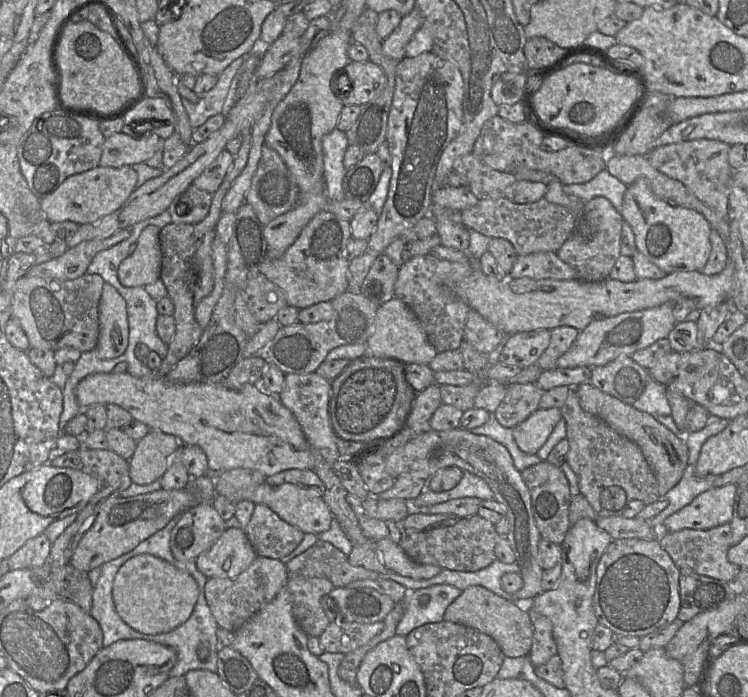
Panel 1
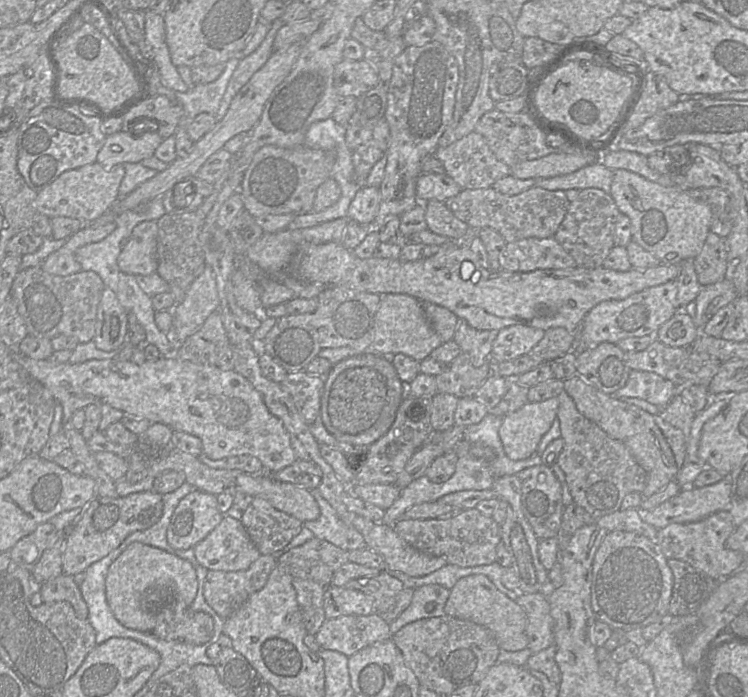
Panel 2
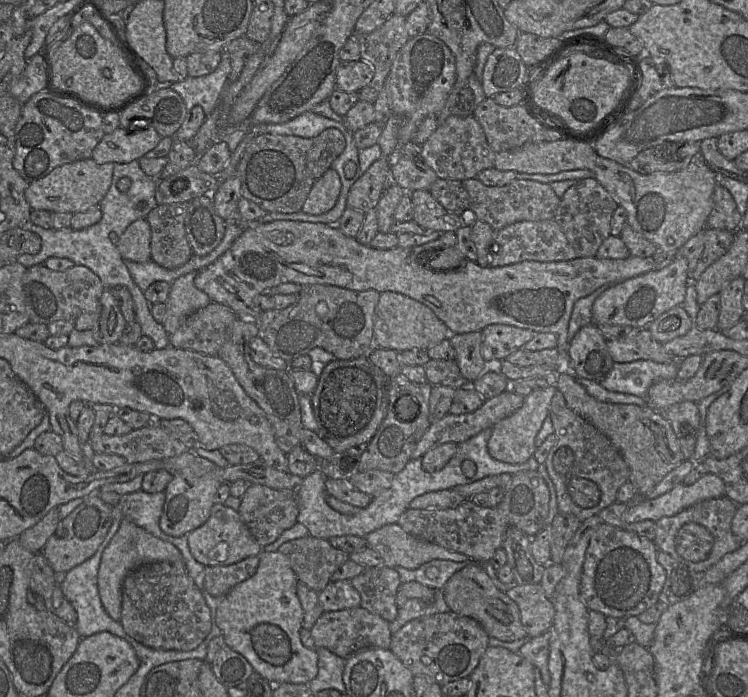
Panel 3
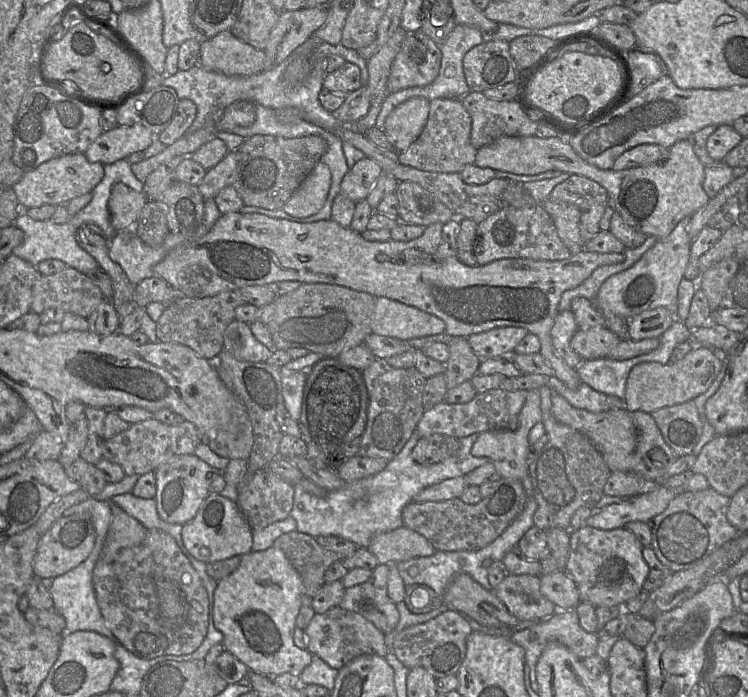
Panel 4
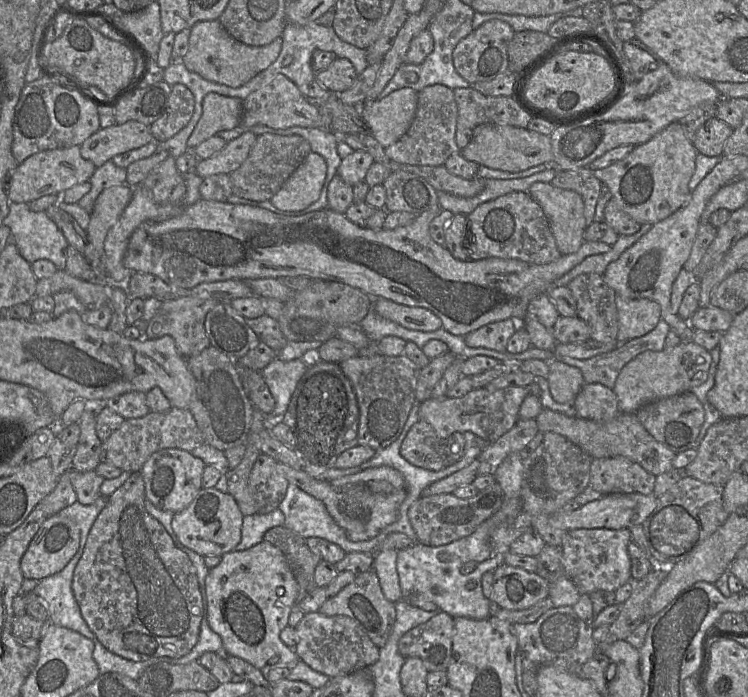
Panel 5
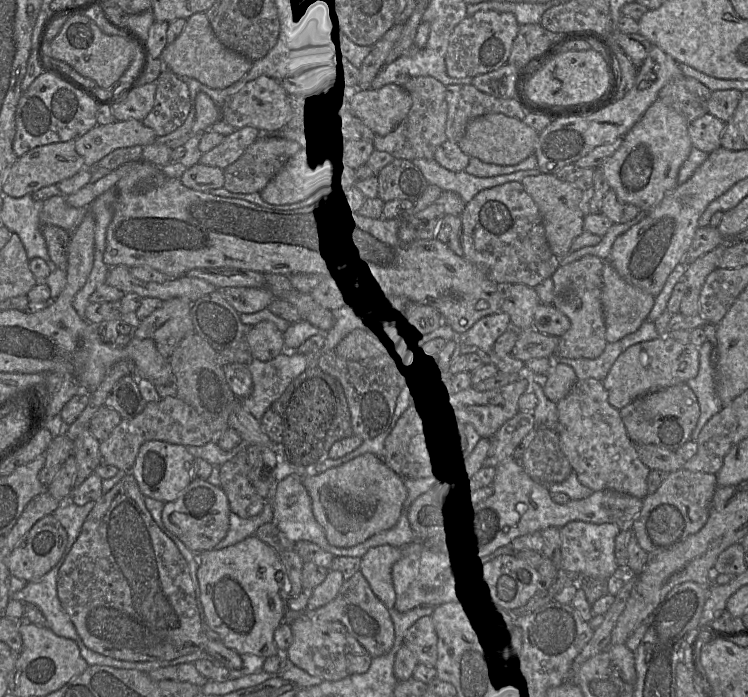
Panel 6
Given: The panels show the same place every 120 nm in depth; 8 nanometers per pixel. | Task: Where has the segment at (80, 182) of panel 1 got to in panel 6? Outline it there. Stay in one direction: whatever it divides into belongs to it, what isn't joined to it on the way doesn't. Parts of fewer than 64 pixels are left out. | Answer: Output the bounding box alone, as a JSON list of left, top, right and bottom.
[2,140,85,198]

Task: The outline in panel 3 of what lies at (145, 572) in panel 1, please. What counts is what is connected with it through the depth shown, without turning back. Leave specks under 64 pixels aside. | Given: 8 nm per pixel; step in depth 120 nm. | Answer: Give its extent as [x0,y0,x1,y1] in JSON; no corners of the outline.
[98,517,183,621]

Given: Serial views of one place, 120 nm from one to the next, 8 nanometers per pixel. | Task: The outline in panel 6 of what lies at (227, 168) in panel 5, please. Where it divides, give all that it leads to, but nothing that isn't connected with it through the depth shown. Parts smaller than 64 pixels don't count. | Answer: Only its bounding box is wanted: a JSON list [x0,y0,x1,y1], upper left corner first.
[200,126,261,169]

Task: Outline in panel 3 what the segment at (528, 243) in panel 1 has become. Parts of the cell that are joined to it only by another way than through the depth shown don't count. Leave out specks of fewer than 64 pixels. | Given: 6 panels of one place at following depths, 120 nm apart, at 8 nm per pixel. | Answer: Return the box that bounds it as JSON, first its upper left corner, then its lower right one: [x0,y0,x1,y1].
[428,178,561,231]

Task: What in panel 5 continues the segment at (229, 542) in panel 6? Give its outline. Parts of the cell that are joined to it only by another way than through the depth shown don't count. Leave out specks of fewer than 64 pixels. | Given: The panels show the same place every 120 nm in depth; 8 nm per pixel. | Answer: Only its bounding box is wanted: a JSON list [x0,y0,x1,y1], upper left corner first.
[235,509,285,551]

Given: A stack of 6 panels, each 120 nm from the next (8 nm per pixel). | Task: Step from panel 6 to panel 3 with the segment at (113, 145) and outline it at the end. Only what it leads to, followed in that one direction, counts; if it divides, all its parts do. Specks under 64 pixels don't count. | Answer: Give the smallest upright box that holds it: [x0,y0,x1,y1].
[91,123,162,164]

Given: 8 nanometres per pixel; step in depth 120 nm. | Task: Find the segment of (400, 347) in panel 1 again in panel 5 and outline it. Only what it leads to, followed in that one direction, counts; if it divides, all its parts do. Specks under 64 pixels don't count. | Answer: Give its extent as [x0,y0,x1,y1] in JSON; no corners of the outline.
[375,298,443,332]

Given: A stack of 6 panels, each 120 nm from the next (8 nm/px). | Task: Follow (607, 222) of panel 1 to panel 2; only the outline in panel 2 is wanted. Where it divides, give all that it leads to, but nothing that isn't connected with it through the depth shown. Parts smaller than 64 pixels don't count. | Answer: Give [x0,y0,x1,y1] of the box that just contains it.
[554,188,620,268]

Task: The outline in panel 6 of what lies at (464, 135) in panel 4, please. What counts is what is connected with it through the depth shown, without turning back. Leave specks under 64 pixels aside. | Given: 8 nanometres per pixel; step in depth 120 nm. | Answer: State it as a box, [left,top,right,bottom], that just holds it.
[374,76,448,160]

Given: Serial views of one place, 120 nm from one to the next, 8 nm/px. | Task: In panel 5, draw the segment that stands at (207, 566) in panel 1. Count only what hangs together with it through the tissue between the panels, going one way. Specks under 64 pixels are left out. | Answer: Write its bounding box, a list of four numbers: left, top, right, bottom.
[172,488,244,556]

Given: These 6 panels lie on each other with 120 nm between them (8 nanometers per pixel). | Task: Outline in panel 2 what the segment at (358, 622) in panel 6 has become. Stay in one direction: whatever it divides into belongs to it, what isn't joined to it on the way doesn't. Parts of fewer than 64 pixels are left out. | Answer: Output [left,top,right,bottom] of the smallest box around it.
[344,571,404,615]

